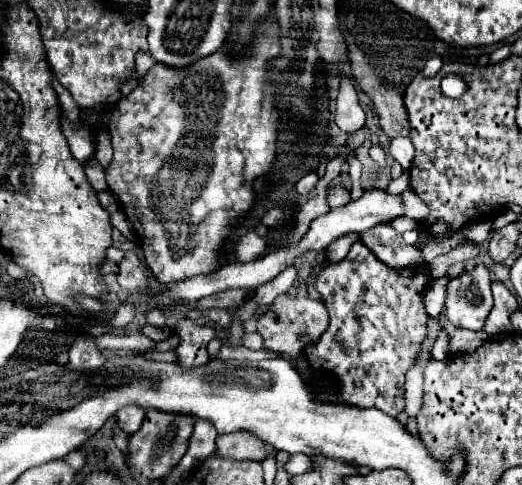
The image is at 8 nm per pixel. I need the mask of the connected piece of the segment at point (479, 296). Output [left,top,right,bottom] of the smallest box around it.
[443,262,491,332]

